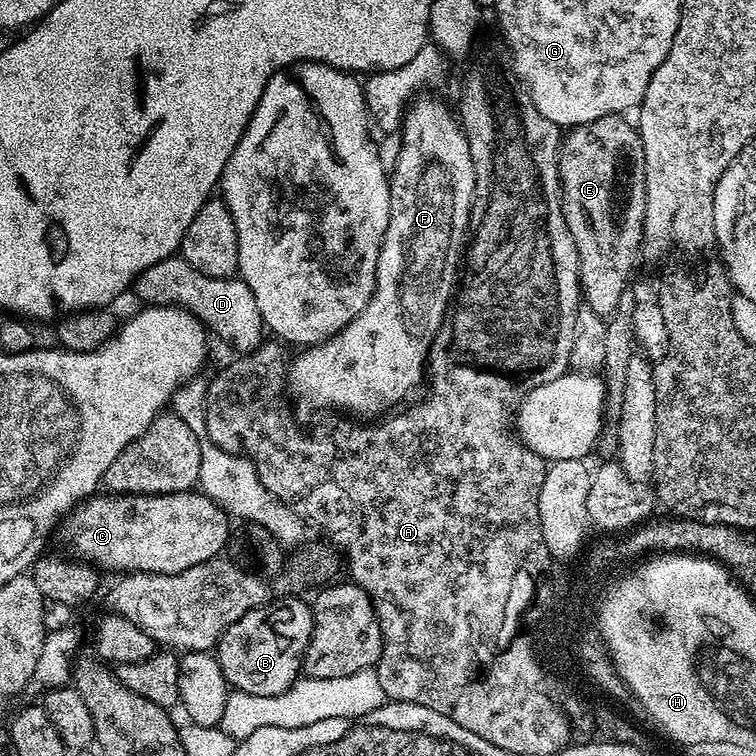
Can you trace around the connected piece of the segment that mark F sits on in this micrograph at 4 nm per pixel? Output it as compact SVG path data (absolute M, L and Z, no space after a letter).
M424 94L412 100L410 107L404 115L401 153L398 154L396 167L391 170L388 181L388 189L390 190L390 218L388 219L386 234L384 235L384 241L378 254L376 288L372 291L370 302L362 310L362 314L358 314L337 336L331 336L330 339L323 340L321 344L305 347L303 350L297 351L300 353L296 357L291 357L288 366L286 388L290 393L291 399L294 401L295 407L297 409L300 407L304 412L320 412L323 408L337 408L340 414L347 414L352 418L380 418L385 414L391 413L397 406L403 405L409 399L407 396L419 384L421 387L425 383L428 351L432 349L432 343L438 334L438 330L444 325L444 318L450 311L450 301L453 299L454 289L458 284L458 269L462 264L462 253L465 251L466 237L470 232L468 218L470 219L473 215L472 199L475 194L475 168L472 155L470 154L468 137L459 119L454 115L453 109L451 112L442 101L435 100L430 95L432 94Z

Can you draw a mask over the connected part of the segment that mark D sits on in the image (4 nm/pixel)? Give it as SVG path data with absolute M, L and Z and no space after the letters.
M177 254L167 256L162 262L154 262L154 266L150 266L146 270L142 270L134 281L134 292L136 288L136 296L144 306L179 306L191 312L209 333L221 336L226 343L232 348L237 348L237 353L252 352L265 339L266 329L264 319L260 316L260 311L256 305L254 294L250 290L250 286L246 286L246 282L239 278L225 278L223 276L207 276L198 270L194 270L194 266L190 266L190 262L186 262L184 257Z

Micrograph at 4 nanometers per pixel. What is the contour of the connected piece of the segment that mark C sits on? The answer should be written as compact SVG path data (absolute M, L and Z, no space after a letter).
M199 490L157 496L100 495L93 494L87 500L81 500L58 528L61 542L68 544L68 552L79 561L100 570L109 568L115 574L153 572L173 576L182 570L190 570L190 566L198 566L198 562L217 559L225 551L230 535L230 517Z

